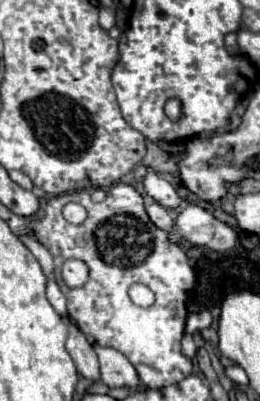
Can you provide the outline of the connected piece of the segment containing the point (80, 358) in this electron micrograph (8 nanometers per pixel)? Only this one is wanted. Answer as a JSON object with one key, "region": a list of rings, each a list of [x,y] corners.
{"region":[[[65,315],[63,321],[67,323],[67,329],[69,329],[67,351],[69,351],[71,359],[73,359],[75,365],[77,365],[77,371],[79,371],[85,379],[97,381],[97,379],[99,379],[99,361],[97,361],[97,355],[95,355],[93,345],[87,343],[85,335],[77,329],[77,325],[71,323],[69,315]]]}

